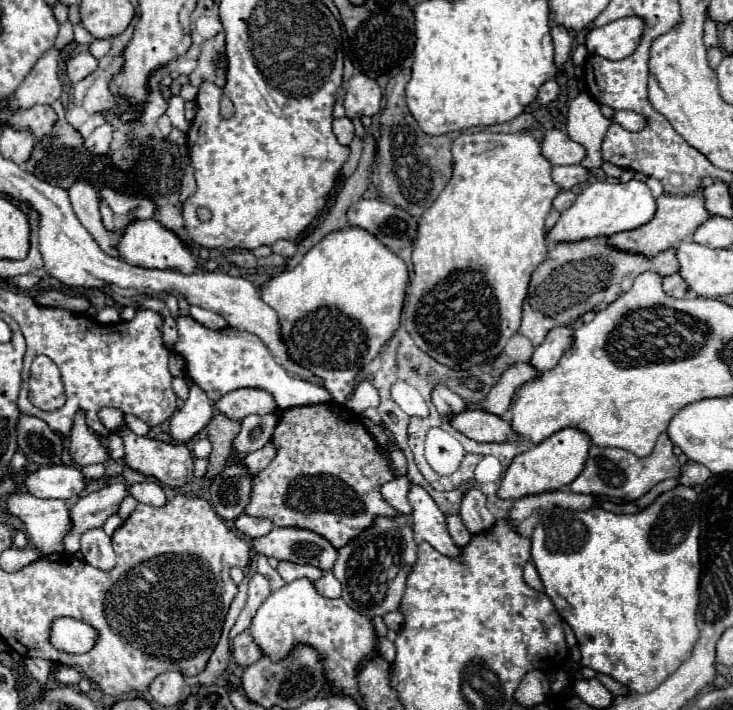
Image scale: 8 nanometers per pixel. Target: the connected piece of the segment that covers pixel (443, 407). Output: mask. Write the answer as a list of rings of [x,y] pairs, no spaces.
[[[437,384],[431,392],[431,402],[439,410],[439,414],[457,414],[465,410],[465,400],[451,392],[445,384]]]

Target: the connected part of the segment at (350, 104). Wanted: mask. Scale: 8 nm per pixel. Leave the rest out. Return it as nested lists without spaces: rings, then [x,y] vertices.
[[[355,74],[347,82],[345,92],[345,116],[357,118],[357,116],[375,116],[381,108],[381,88],[375,80],[371,80],[365,74]]]

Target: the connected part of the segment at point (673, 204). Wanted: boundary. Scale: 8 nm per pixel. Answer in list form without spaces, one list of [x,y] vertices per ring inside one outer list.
[[[663,194],[657,198],[657,212],[655,216],[635,228],[635,230],[627,230],[627,232],[619,232],[613,234],[607,242],[609,246],[613,246],[615,250],[623,250],[627,254],[643,254],[645,258],[655,258],[659,252],[675,248],[679,242],[683,242],[685,238],[691,238],[691,234],[709,218],[711,214],[705,210],[703,204],[703,196],[701,194],[693,194],[693,196],[675,196],[675,194]]]

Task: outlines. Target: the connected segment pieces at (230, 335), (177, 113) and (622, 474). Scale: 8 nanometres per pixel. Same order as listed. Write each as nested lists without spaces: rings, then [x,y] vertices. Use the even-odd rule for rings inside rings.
[[[181,316],[177,320],[177,326],[179,326],[179,342],[173,346],[173,352],[185,358],[185,372],[199,388],[205,390],[205,394],[213,402],[221,398],[223,394],[237,390],[237,388],[267,390],[275,398],[279,410],[293,408],[293,406],[311,406],[311,404],[331,402],[331,396],[323,386],[311,384],[303,378],[287,374],[273,360],[267,346],[255,334],[239,332],[233,328],[211,330],[187,316]],[[215,364],[221,364],[221,366],[215,368]]]
[[[173,96],[173,98],[169,100],[167,116],[169,116],[169,120],[171,120],[173,128],[177,128],[177,130],[181,130],[181,132],[187,132],[191,124],[189,124],[189,122],[187,122],[187,118],[185,118],[183,104],[185,104],[185,100],[183,100],[183,98],[179,98],[179,96]]]
[[[661,434],[657,438],[655,450],[647,458],[637,458],[635,454],[621,450],[621,448],[589,448],[589,458],[583,468],[583,472],[569,484],[571,492],[579,494],[599,494],[599,496],[611,496],[619,500],[637,500],[643,494],[647,494],[655,484],[675,478],[681,474],[681,466],[677,462],[677,456],[673,454],[673,444],[667,438],[667,434]]]

